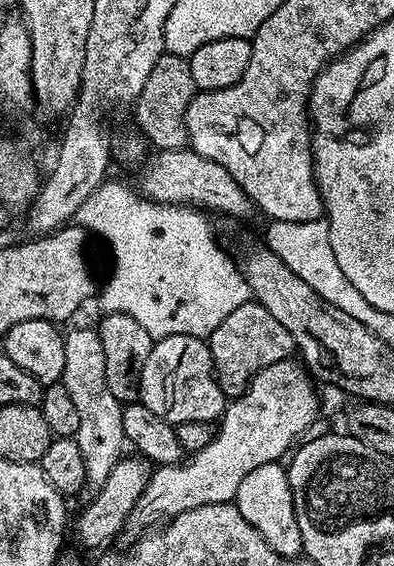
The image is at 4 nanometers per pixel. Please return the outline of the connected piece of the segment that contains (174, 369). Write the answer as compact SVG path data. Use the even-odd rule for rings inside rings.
M173 335L155 342L148 361L144 361L138 393L143 405L171 425L188 421L213 424L226 410L228 402L214 373L209 342L191 335Z

